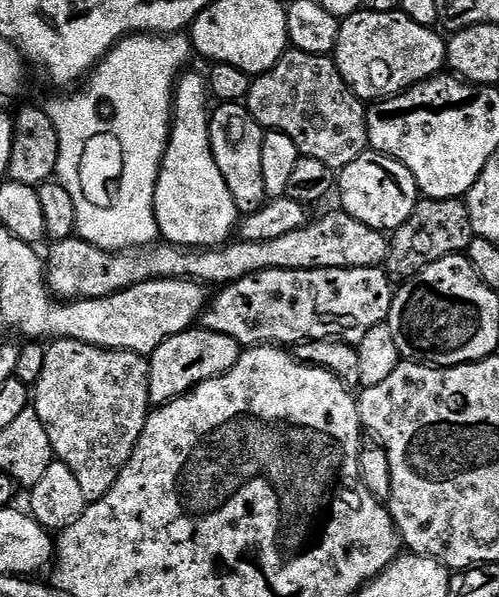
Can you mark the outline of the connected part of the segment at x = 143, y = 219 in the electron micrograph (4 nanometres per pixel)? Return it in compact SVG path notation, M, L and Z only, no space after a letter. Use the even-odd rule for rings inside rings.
M134 35L124 37L103 58L97 68L89 74L84 84L76 90L78 93L74 97L65 97L62 101L53 101L50 105L47 105L49 118L55 123L55 131L59 135L59 163L57 164L55 177L63 187L67 187L67 195L71 195L71 199L75 203L76 236L82 237L87 243L97 245L100 249L106 249L108 253L121 253L125 249L140 249L144 246L152 245L158 240L157 216L155 215L155 187L159 179L161 161L165 158L165 148L169 146L169 130L173 124L175 86L186 68L184 65L189 61L189 53L191 54L191 41L185 35Z

